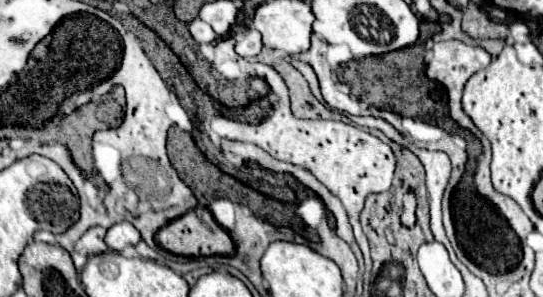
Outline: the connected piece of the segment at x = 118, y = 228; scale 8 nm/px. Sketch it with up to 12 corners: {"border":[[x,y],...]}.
{"border":[[127,221],[107,229],[105,243],[123,251],[141,241],[139,231]]}

